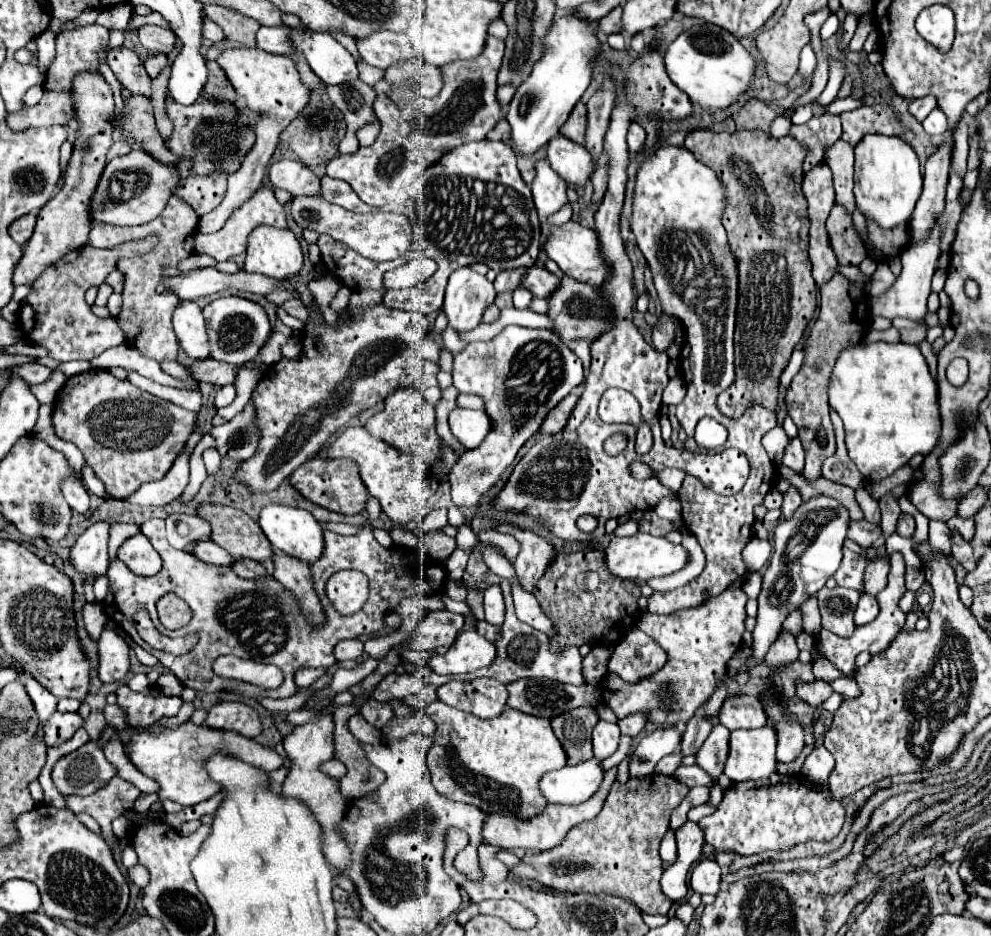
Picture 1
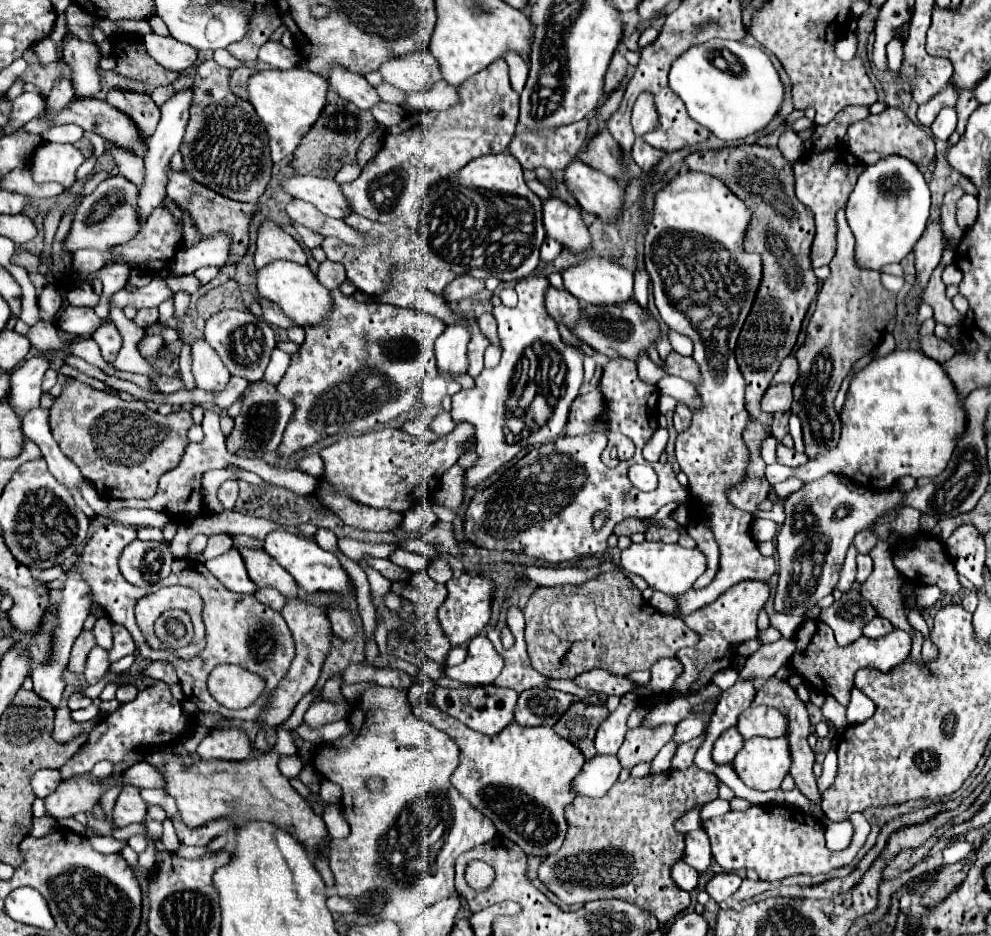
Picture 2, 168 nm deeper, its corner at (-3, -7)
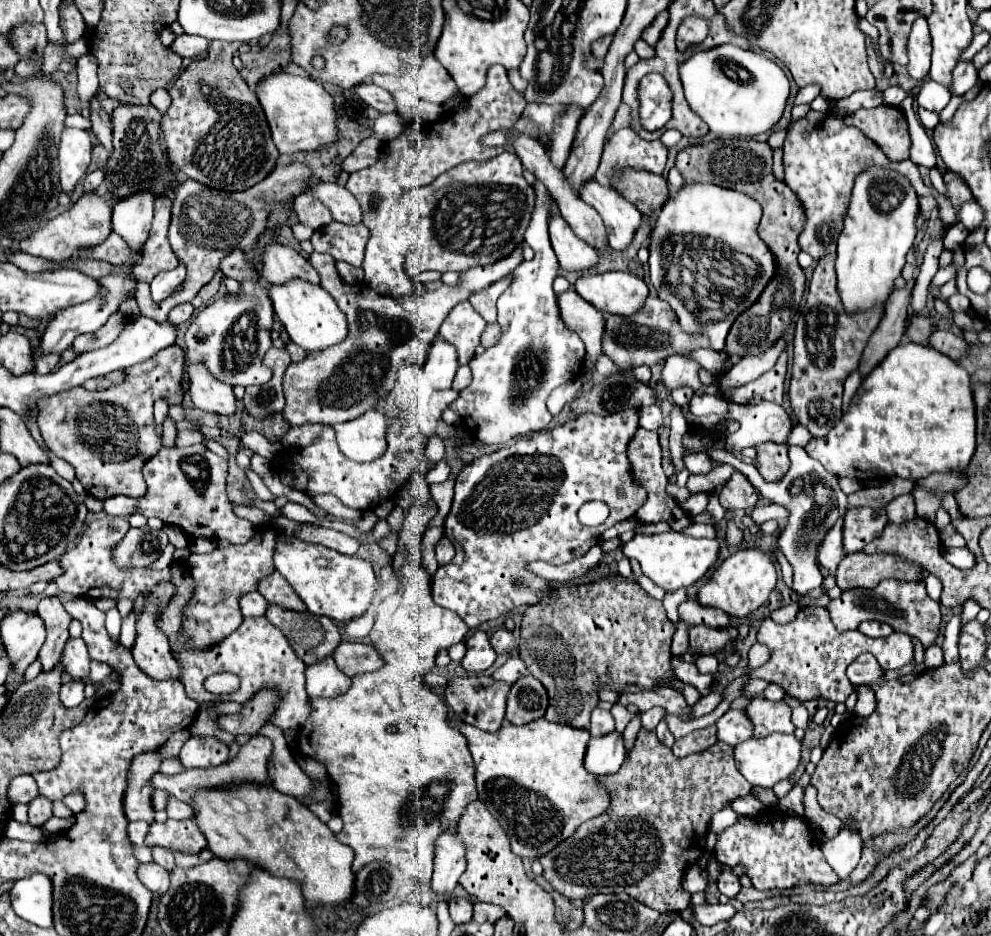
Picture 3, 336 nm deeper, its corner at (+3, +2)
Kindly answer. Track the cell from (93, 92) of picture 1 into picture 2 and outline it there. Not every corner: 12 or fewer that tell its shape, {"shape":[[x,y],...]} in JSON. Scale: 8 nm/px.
{"shape":[[70,38],[64,62],[74,94],[90,98],[100,92],[100,50]]}

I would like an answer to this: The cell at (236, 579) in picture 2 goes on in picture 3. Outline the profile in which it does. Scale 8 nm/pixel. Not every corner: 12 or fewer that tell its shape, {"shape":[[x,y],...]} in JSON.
{"shape":[[260,593],[240,599],[244,617],[264,617],[268,603]]}

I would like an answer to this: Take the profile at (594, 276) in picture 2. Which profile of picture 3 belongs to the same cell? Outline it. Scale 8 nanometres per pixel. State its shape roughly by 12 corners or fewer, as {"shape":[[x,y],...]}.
{"shape":[[620,271],[582,275],[574,289],[596,309],[624,317],[648,297]]}

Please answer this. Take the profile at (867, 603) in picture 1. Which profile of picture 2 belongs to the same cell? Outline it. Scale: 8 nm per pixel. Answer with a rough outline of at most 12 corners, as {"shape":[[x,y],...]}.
{"shape":[[874,616],[864,626],[864,636],[880,638],[892,630],[892,622]]}

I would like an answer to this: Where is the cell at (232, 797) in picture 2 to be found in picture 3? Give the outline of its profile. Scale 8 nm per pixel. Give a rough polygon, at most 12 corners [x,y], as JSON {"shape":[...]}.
{"shape":[[242,785],[196,793],[196,825],[336,907],[354,851],[294,797]]}

